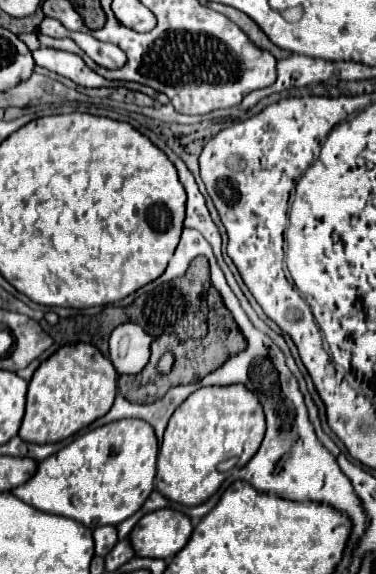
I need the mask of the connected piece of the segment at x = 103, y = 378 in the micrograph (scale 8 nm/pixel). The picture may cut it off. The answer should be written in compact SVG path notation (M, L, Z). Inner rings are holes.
M89 343L65 345L35 371L19 437L31 443L57 443L103 417L115 399L117 377L111 361Z

